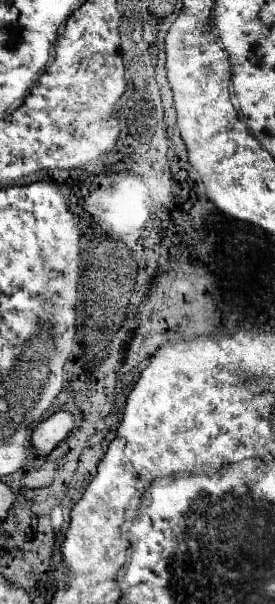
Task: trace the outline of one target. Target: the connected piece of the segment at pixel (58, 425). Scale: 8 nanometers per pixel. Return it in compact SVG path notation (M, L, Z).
M56 412L48 420L40 422L32 434L32 446L38 454L48 454L56 448L60 440L64 440L74 428L74 416L70 412Z

